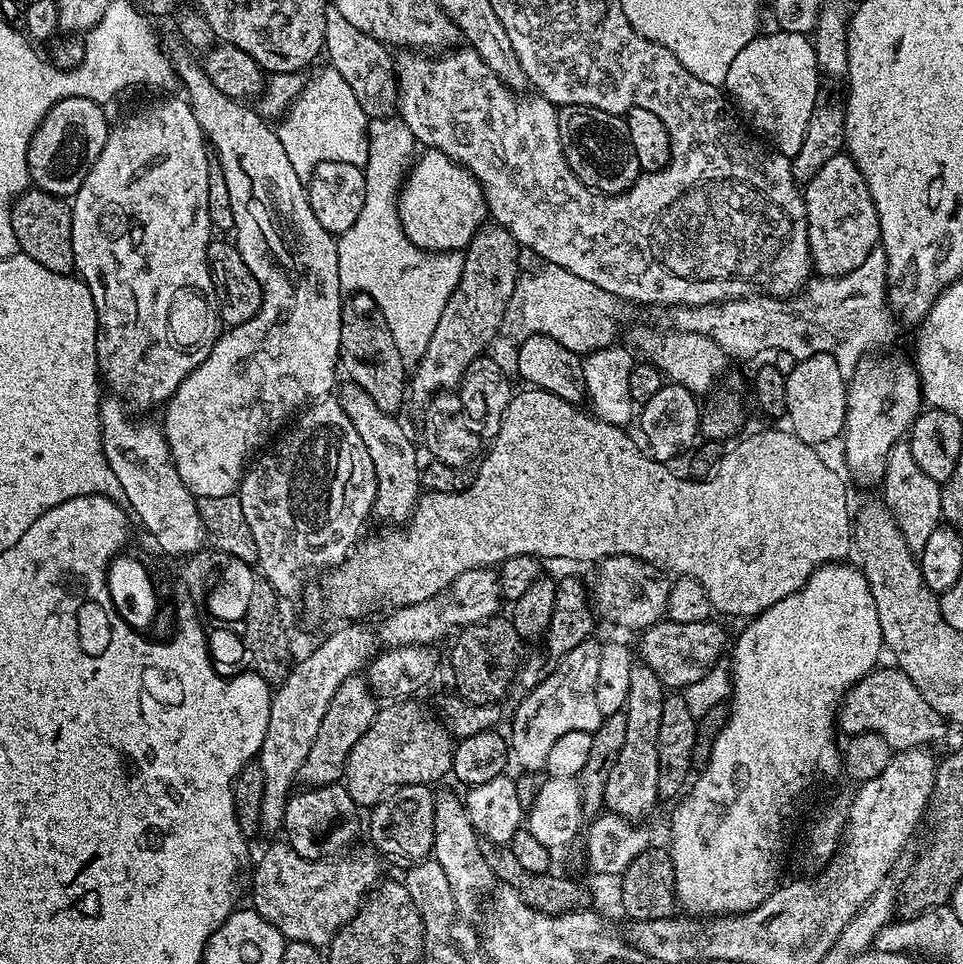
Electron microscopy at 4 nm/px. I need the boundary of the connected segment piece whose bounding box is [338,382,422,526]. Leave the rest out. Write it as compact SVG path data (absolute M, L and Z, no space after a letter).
M351 382L341 383L338 399L350 422L354 422L354 430L358 430L362 442L366 442L370 450L370 459L374 462L376 501L372 510L375 519L389 520L387 523L392 526L403 525L411 517L416 501L422 495L422 463L420 464L419 458L416 457L416 448L412 445L407 430L396 421L397 417L393 413L378 410L374 400L366 394L366 390L362 390L362 386Z

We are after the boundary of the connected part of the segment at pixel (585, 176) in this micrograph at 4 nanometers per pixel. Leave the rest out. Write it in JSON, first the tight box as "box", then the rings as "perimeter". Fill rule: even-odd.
{"box":[557,104,642,192],"perimeter":[[[566,104],[557,111],[558,134],[570,170],[593,192],[624,192],[642,174],[638,154],[630,142],[628,121],[623,115],[581,104]]]}

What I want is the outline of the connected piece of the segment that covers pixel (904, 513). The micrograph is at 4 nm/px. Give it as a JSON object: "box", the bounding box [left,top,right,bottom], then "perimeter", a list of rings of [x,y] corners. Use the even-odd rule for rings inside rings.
{"box":[882,442,942,554],"perimeter":[[[901,442],[893,446],[886,460],[883,488],[882,499],[892,511],[894,522],[898,522],[898,530],[902,530],[906,538],[906,546],[910,546],[913,554],[918,554],[926,546],[930,534],[934,534],[934,530],[942,524],[941,484],[934,482],[934,478],[930,478],[930,474],[926,474],[922,466],[918,466],[908,443]]]}

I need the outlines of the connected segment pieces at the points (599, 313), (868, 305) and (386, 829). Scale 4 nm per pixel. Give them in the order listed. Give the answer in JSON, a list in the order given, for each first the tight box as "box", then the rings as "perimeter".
[{"box":[490,264,625,374],"perimeter":[[[553,264],[540,266],[537,272],[521,275],[516,282],[514,294],[508,300],[508,308],[504,311],[504,317],[500,323],[500,332],[492,339],[490,355],[493,360],[502,366],[502,370],[512,374],[516,370],[516,352],[522,342],[532,335],[549,335],[556,342],[560,342],[566,349],[579,354],[587,354],[611,345],[617,338],[616,327],[624,316],[625,301],[614,294],[594,286],[594,282],[586,282],[586,278],[578,278],[578,274],[570,274]]]},{"box":[675,247,896,374],"perimeter":[[[877,247],[866,254],[862,266],[850,270],[850,274],[809,279],[806,287],[787,298],[778,296],[744,296],[741,300],[726,300],[719,304],[703,304],[697,308],[677,307],[675,327],[682,332],[709,336],[729,357],[748,360],[759,352],[792,354],[796,361],[825,352],[834,356],[845,374],[855,372],[875,348],[888,344],[896,336],[896,320],[888,302],[888,263],[884,249]]]},{"box":[368,785,435,864],"perimeter":[[[404,785],[396,793],[393,804],[381,802],[369,811],[368,834],[377,850],[384,855],[413,864],[425,859],[432,850],[434,838],[435,795],[429,785]]]}]

